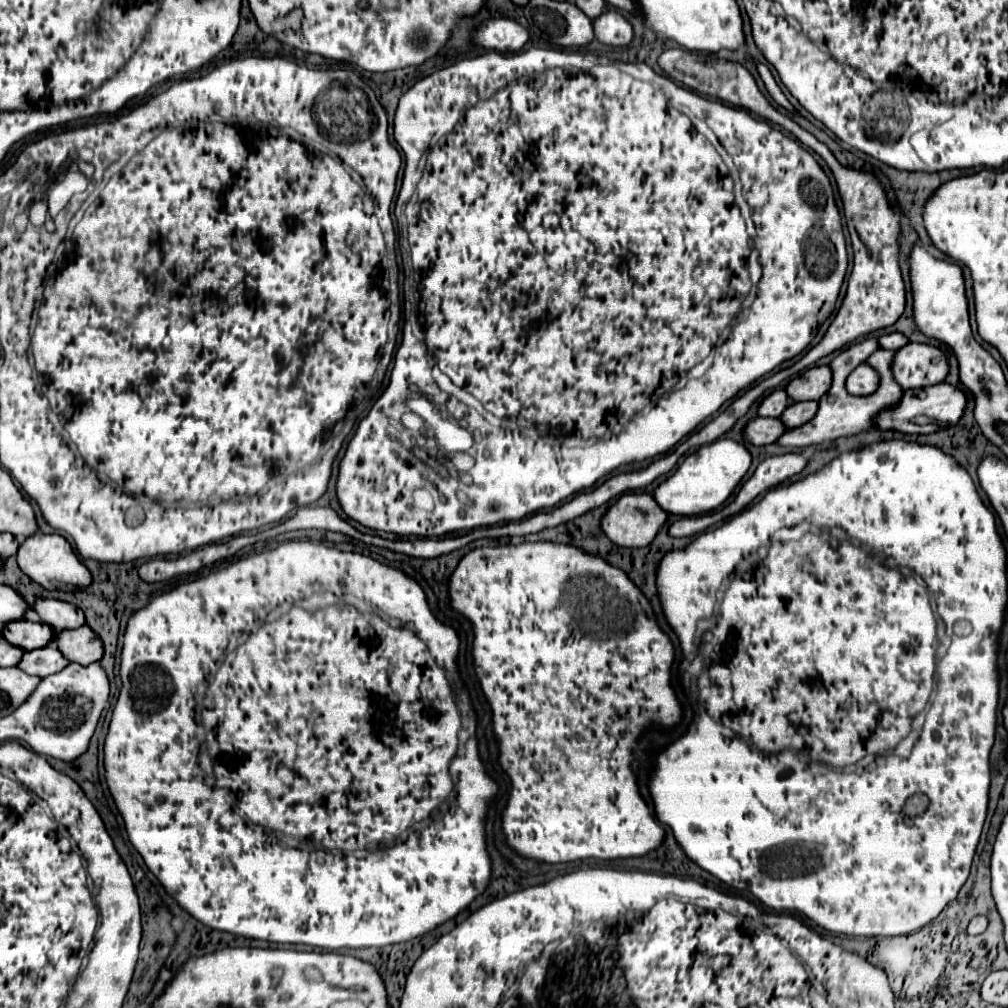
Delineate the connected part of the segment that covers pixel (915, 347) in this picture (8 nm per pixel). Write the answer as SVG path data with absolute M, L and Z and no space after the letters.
M908 343L896 351L894 377L904 389L938 385L950 373L950 361L940 347L928 343Z

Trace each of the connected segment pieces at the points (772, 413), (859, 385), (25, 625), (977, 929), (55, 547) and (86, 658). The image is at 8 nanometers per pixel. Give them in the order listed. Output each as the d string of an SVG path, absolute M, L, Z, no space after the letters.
M776 389L762 401L758 413L762 417L780 417L786 407L788 407L788 393L784 389Z
M868 363L856 367L850 373L850 377L846 379L848 393L852 393L852 395L872 395L878 385L880 385L880 375Z
M12 621L4 629L4 639L12 645L24 647L26 651L46 647L54 639L54 629L46 623L34 623L34 621Z
M978 915L978 917L974 917L974 919L970 921L970 925L968 925L968 933L970 933L970 935L984 933L984 931L986 931L986 927L988 927L988 917Z
M36 533L28 537L18 551L18 565L20 569L36 583L40 583L44 589L62 589L62 591L74 591L74 589L86 589L92 583L92 573L88 567L80 561L80 557L74 553L72 545L62 535L44 535Z
M88 625L56 633L54 643L60 651L64 651L66 659L76 661L80 665L90 665L104 657L104 643Z

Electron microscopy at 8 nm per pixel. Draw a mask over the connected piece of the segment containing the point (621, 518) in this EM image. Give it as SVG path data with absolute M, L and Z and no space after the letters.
M628 493L622 495L602 517L602 529L620 547L646 547L654 541L660 527L666 523L668 513L654 501L648 493Z

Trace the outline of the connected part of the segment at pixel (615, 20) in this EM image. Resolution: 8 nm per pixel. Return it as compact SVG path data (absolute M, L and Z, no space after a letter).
M606 11L606 15L598 17L594 21L594 31L596 31L596 39L600 43L612 45L612 47L628 45L634 37L632 25L616 11Z

